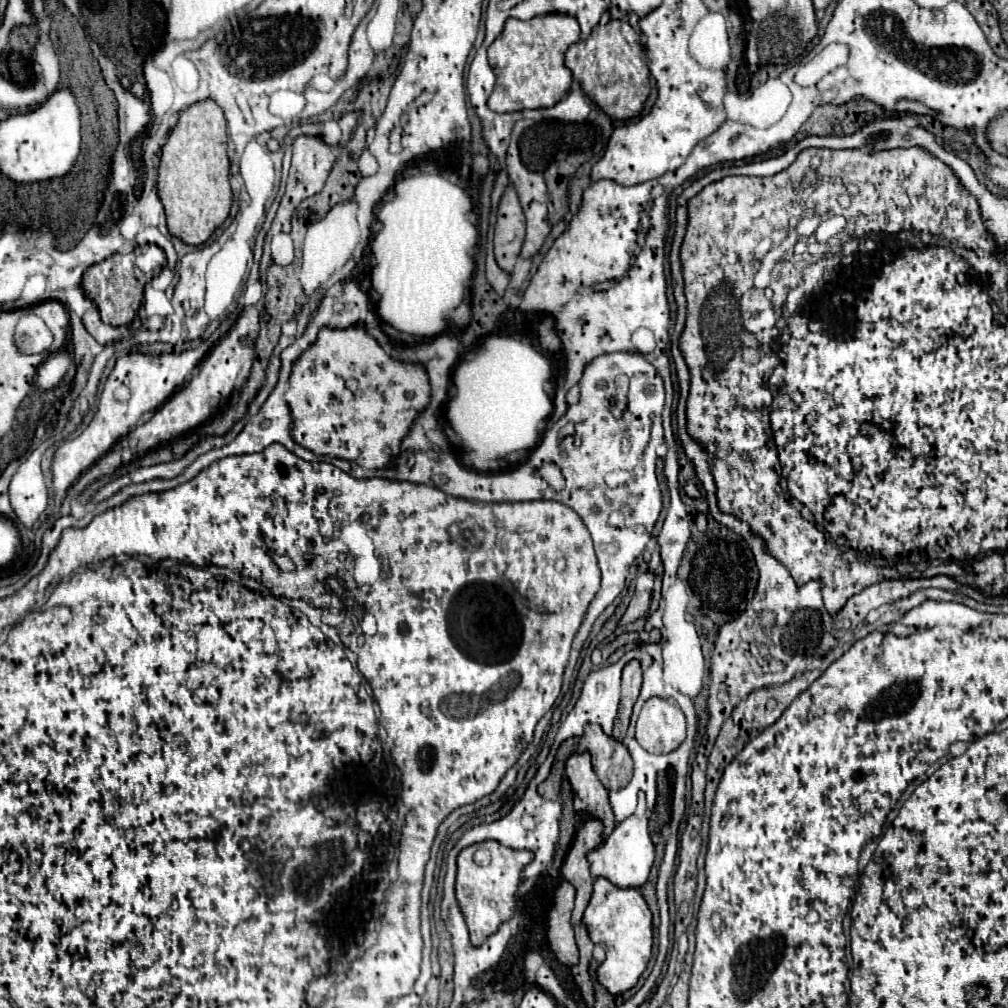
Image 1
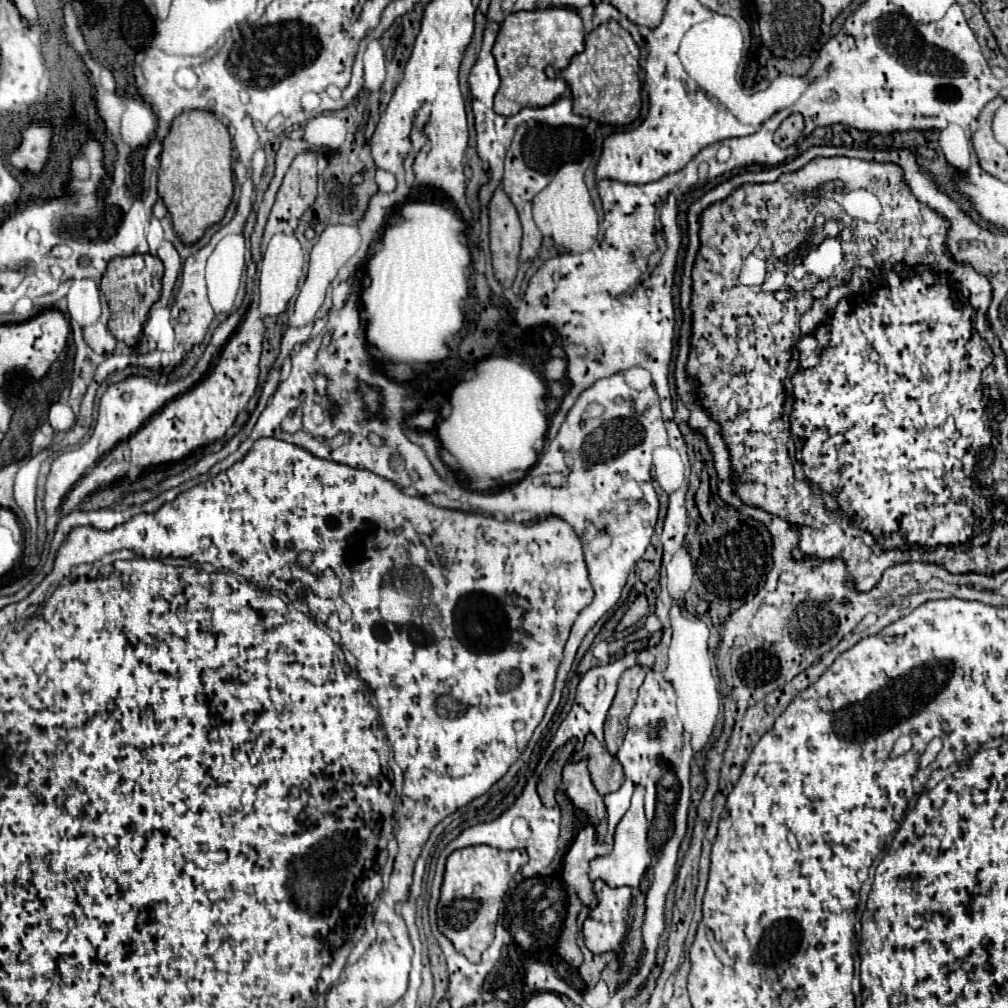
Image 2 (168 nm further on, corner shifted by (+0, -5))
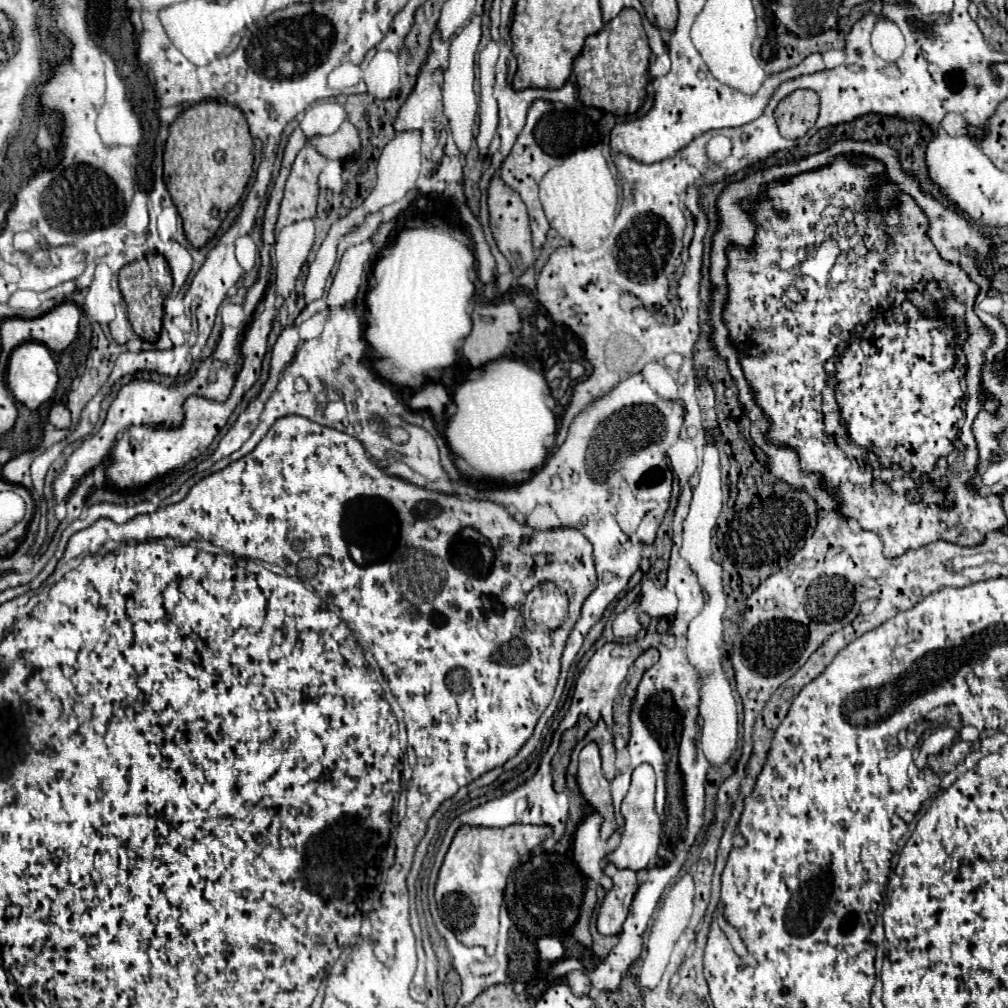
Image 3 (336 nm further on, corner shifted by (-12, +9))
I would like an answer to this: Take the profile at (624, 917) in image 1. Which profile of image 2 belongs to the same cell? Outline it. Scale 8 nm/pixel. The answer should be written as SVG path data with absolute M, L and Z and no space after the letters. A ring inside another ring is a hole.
M594 881L594 893L598 899L598 905L590 911L588 919L584 921L584 939L586 947L592 953L614 953L622 955L622 945L628 937L628 919L630 919L630 907L632 907L632 891L630 887L618 887L612 889L604 881Z

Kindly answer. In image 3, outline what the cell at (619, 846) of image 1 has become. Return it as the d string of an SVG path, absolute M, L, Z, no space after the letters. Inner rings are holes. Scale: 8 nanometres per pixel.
M648 763L638 765L632 771L632 783L622 801L622 815L626 819L626 831L622 833L622 843L606 859L614 863L618 869L632 869L632 871L646 869L656 857L662 835L662 823L654 811L654 769Z

